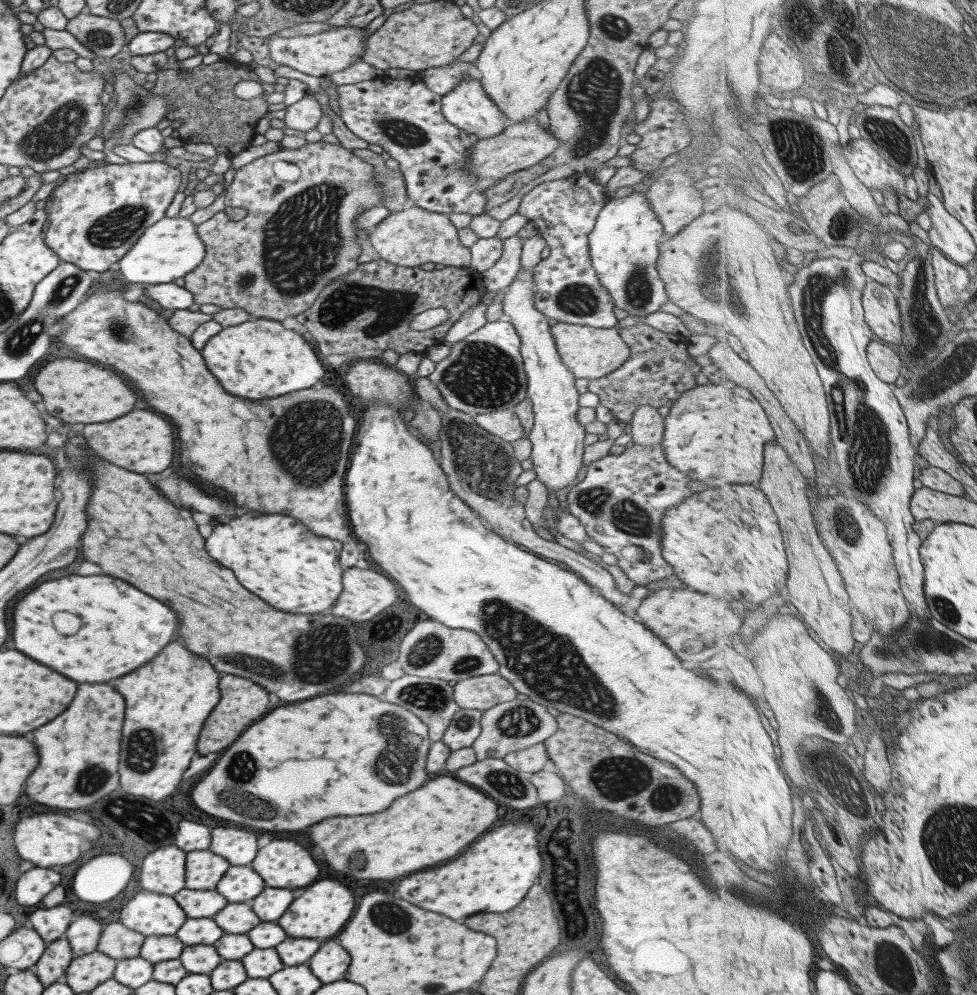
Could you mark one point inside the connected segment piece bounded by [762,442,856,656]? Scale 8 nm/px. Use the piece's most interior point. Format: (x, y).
(818, 591)

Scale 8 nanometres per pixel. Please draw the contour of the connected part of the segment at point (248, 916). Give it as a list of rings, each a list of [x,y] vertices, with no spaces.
[[[230,902],[213,919],[225,934],[247,934],[261,923],[250,902]]]

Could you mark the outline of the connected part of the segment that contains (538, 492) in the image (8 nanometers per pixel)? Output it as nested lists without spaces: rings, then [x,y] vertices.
[[[534,479],[528,482],[528,499],[525,504],[525,514],[535,531],[544,539],[554,541],[548,532],[546,524],[546,506],[548,506],[548,489],[543,482]]]

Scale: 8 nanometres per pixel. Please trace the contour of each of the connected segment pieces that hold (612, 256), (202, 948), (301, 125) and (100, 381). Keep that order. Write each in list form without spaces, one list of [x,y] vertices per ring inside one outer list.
[[[635,191],[623,198],[613,197],[600,209],[594,228],[589,234],[589,253],[592,266],[598,275],[602,286],[610,293],[615,306],[626,310],[630,316],[637,316],[640,322],[648,314],[660,311],[660,306],[669,301],[665,282],[660,278],[657,269],[659,257],[659,242],[666,237],[662,223],[649,206],[648,193]]]
[[[210,944],[185,946],[179,959],[188,974],[208,976],[224,960]]]
[[[311,92],[306,93],[300,101],[287,106],[285,110],[285,127],[306,133],[316,127],[323,115],[319,102]]]
[[[60,358],[46,364],[36,376],[34,388],[42,394],[46,410],[68,424],[110,422],[128,414],[136,406],[136,392],[116,372],[72,358]]]

